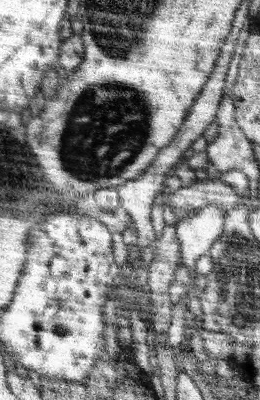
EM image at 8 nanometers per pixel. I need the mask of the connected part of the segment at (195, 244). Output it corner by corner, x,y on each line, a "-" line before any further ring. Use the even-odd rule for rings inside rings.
207,206
176,224
176,238
180,244
180,256
183,265
192,274
189,291
197,293
193,275
198,274
194,270
195,261
208,254
212,245
221,237
224,231
227,210
220,206

